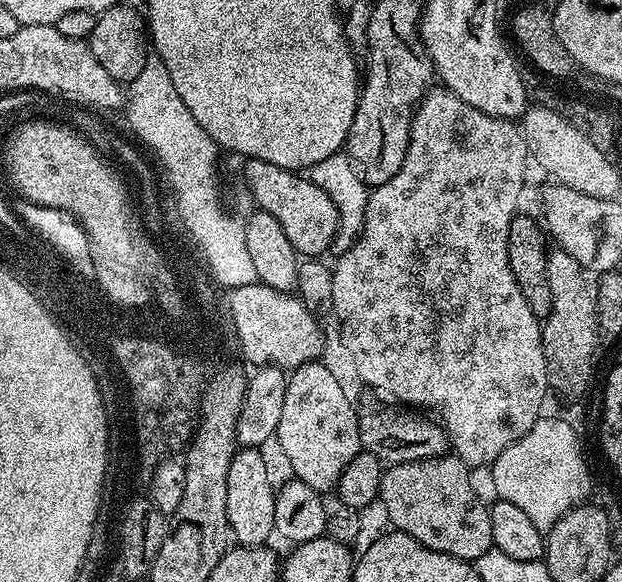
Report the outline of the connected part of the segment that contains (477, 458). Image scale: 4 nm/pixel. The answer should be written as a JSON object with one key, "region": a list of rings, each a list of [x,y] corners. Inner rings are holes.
{"region":[[[444,88],[430,89],[429,93],[421,99],[419,105],[416,107],[413,116],[413,127],[411,128],[411,136],[407,144],[407,154],[403,156],[403,166],[399,168],[399,172],[395,172],[395,176],[391,176],[391,180],[387,180],[387,184],[382,186],[372,187],[369,203],[365,209],[365,223],[361,229],[361,235],[353,242],[351,248],[347,248],[347,252],[336,255],[335,261],[332,263],[331,269],[333,279],[331,280],[331,296],[333,297],[332,313],[337,313],[336,325],[342,336],[343,344],[347,346],[348,351],[351,352],[355,359],[356,371],[362,377],[364,385],[371,391],[382,390],[385,394],[390,394],[393,398],[398,398],[401,402],[410,402],[410,407],[421,408],[417,406],[426,406],[439,419],[442,426],[445,428],[446,434],[449,436],[452,453],[465,461],[466,466],[476,468],[476,466],[488,467],[496,458],[499,457],[499,386],[501,386],[501,378],[505,378],[505,356],[513,356],[513,338],[515,338],[515,312],[517,312],[517,300],[511,300],[511,282],[499,282],[499,268],[505,268],[505,261],[507,256],[507,236],[511,228],[511,220],[517,217],[519,207],[517,201],[521,198],[521,193],[525,190],[525,173],[531,167],[531,155],[529,153],[529,146],[525,143],[525,135],[522,127],[516,121],[508,118],[496,118],[487,112],[479,112],[479,108],[471,108],[471,104],[467,104],[463,100],[459,100],[459,96],[455,96],[449,90]]]}

